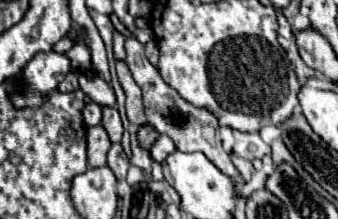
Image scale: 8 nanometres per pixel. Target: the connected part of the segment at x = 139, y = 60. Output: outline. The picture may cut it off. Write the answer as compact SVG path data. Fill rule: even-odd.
M127 37L125 49L127 49L127 61L129 61L131 75L133 75L133 79L137 81L137 85L141 87L141 91L143 91L143 105L145 105L147 121L149 121L155 129L159 129L159 133L169 135L179 151L185 151L185 153L201 151L223 175L229 175L229 179L233 179L235 195L237 195L237 197L243 197L243 185L245 185L245 181L243 181L241 173L235 169L235 165L231 163L229 153L225 153L223 147L221 147L217 119L215 119L209 111L199 109L199 107L193 107L193 105L191 105L189 101L185 101L175 89L171 89L171 87L161 79L159 71L157 71L157 69L149 63L149 59L145 57L145 45L141 45L135 37Z

